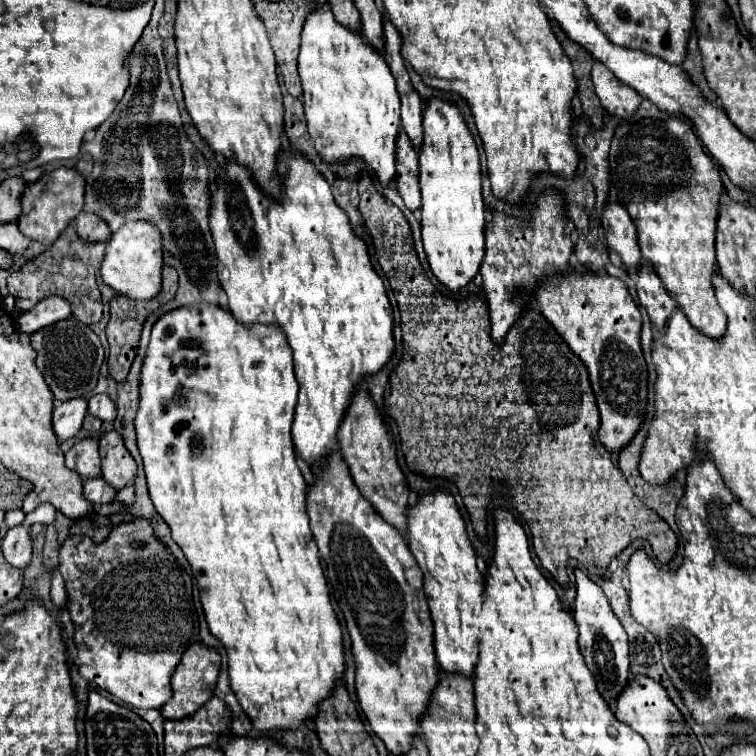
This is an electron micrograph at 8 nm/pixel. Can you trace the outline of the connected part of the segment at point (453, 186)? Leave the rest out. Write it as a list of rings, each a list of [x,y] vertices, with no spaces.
[[[431,99],[425,107],[423,115],[423,129],[425,141],[419,151],[419,183],[423,195],[421,207],[421,229],[423,229],[423,247],[427,253],[429,267],[433,275],[445,285],[449,291],[465,289],[477,275],[483,255],[485,255],[485,203],[481,197],[481,169],[479,169],[479,153],[477,145],[463,121],[463,115],[457,107],[447,101]]]

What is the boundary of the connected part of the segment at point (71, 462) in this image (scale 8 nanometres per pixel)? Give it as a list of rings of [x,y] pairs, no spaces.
[[[85,437],[77,441],[65,455],[65,465],[81,475],[81,479],[93,479],[101,475],[101,459],[97,451],[99,441]]]

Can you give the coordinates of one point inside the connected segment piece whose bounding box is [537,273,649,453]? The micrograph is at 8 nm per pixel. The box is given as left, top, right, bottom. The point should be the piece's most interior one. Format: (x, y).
(598, 319)

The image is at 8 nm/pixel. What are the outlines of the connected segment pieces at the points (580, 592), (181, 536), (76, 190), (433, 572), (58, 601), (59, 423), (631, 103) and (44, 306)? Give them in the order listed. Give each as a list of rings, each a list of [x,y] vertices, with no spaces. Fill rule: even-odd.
[[[575,571],[577,577],[577,597],[575,597],[575,623],[579,627],[579,647],[585,657],[585,663],[589,671],[593,673],[597,681],[597,689],[601,697],[607,701],[607,705],[615,705],[617,697],[625,689],[629,681],[629,649],[627,649],[627,635],[621,627],[619,619],[613,615],[609,601],[605,601],[605,595],[599,585],[595,585],[583,571]]]
[[[201,303],[197,307],[181,307],[171,313],[165,313],[153,325],[151,343],[141,371],[141,401],[135,419],[137,445],[145,465],[149,497],[157,513],[171,527],[171,535],[175,543],[183,549],[191,565],[193,577],[199,587],[201,605],[205,611],[209,631],[227,649],[231,689],[237,695],[243,711],[251,719],[253,727],[261,733],[275,729],[295,729],[301,727],[305,721],[313,721],[319,713],[319,705],[333,695],[333,689],[343,681],[343,673],[345,673],[343,633],[339,619],[331,607],[327,579],[323,575],[323,567],[319,561],[319,549],[309,529],[307,489],[305,489],[307,485],[297,467],[293,439],[291,439],[291,423],[295,415],[297,393],[299,393],[299,383],[293,373],[291,347],[285,343],[285,335],[281,335],[281,327],[269,327],[269,325],[247,327],[237,323],[229,311],[207,303]]]
[[[55,169],[45,173],[43,179],[31,183],[23,193],[23,211],[19,217],[19,229],[33,241],[51,245],[59,239],[63,229],[81,213],[85,203],[85,177],[75,169]]]
[[[435,491],[419,499],[415,507],[409,507],[409,549],[415,555],[425,581],[425,597],[435,623],[435,653],[439,667],[453,675],[465,675],[473,679],[479,637],[475,627],[475,607],[485,593],[483,575],[477,569],[477,557],[465,531],[463,517],[449,495],[449,491]]]
[[[54,571],[51,582],[50,597],[57,608],[61,608],[67,600],[67,593],[65,589],[65,582],[60,572]]]
[[[83,397],[59,403],[53,411],[53,429],[57,437],[61,441],[73,437],[81,429],[85,415],[87,415],[87,399]]]
[[[593,67],[593,85],[603,109],[615,117],[633,117],[641,105],[643,97],[629,85],[621,83],[607,67]]]
[[[47,297],[41,303],[37,303],[33,309],[25,311],[17,319],[17,329],[23,333],[33,333],[41,327],[47,327],[49,323],[57,323],[61,319],[67,319],[71,315],[71,305],[63,297]]]

